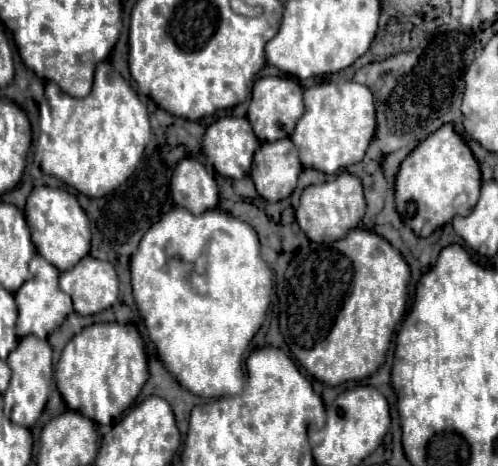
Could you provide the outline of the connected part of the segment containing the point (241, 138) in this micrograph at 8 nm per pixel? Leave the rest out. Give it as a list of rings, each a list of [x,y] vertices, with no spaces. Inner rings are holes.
[[[222,117],[204,133],[202,151],[216,173],[232,179],[248,175],[258,139],[246,117]]]

